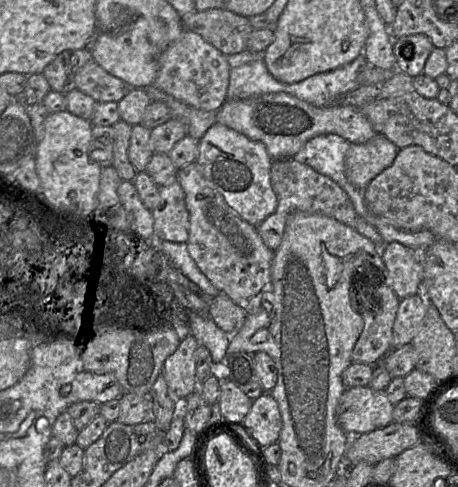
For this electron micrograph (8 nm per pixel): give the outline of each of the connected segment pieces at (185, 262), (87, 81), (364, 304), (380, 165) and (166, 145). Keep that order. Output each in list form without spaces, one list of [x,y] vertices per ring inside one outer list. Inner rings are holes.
[[[155,241],[155,248],[165,253],[174,267],[179,269],[190,281],[195,283],[208,296],[215,297],[220,292],[201,272],[187,250],[186,243]]]
[[[93,59],[80,67],[75,74],[76,89],[91,96],[96,102],[119,102],[128,86],[104,70]]]
[[[360,272],[356,281],[355,274],[352,277],[350,303],[352,309],[364,320],[363,330],[351,353],[351,362],[376,364],[392,349],[392,328],[396,318],[400,299],[391,288],[385,275],[383,275],[383,281],[378,282],[368,273]]]
[[[382,134],[365,143],[351,143],[345,157],[345,173],[351,184],[366,189],[395,160],[399,148]]]
[[[171,118],[153,129],[141,124],[132,125],[128,147],[129,161],[137,172],[143,172],[154,153],[168,154],[186,135],[188,125],[177,118]]]

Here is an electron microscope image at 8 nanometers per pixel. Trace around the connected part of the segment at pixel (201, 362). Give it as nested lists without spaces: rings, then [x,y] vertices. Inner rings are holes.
[[[189,334],[182,340],[174,353],[168,356],[162,367],[171,398],[183,402],[198,390],[199,383],[211,376],[212,358],[209,350],[198,345]]]

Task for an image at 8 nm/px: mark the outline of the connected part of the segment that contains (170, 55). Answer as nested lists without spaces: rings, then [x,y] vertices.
[[[184,30],[160,55],[153,85],[194,108],[216,112],[227,100],[230,70],[227,56],[200,35]]]

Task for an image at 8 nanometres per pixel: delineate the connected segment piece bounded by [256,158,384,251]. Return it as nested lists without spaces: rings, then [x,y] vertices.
[[[294,158],[272,160],[271,185],[277,196],[277,207],[273,214],[258,224],[258,233],[264,244],[275,251],[282,241],[286,220],[293,212],[323,214],[353,228],[374,244],[383,247],[384,242],[377,229],[357,214],[347,193],[331,178],[318,173],[310,166]]]

